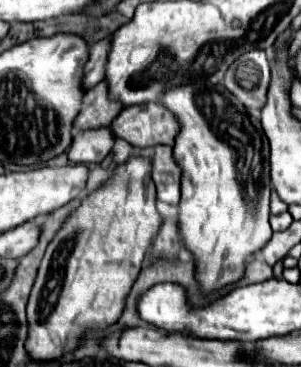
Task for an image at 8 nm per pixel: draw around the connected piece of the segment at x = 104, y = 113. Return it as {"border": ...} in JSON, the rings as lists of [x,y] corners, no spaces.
{"border":[[[100,82],[84,94],[80,112],[74,118],[74,128],[76,130],[92,130],[92,128],[98,128],[98,124],[100,124],[100,128],[110,126],[110,122],[116,118],[116,114],[122,108],[124,106],[120,102],[108,100],[106,82]]]}

